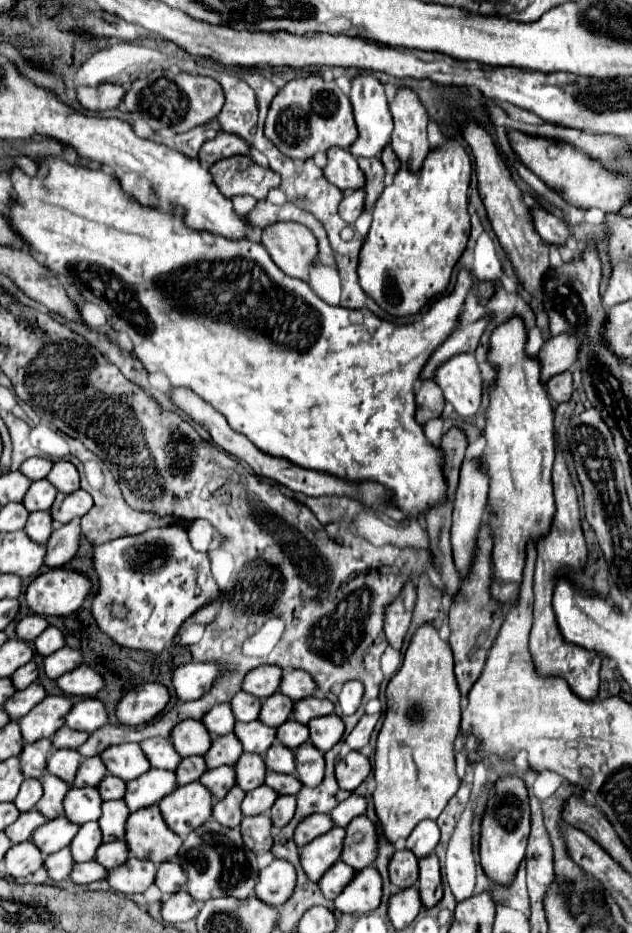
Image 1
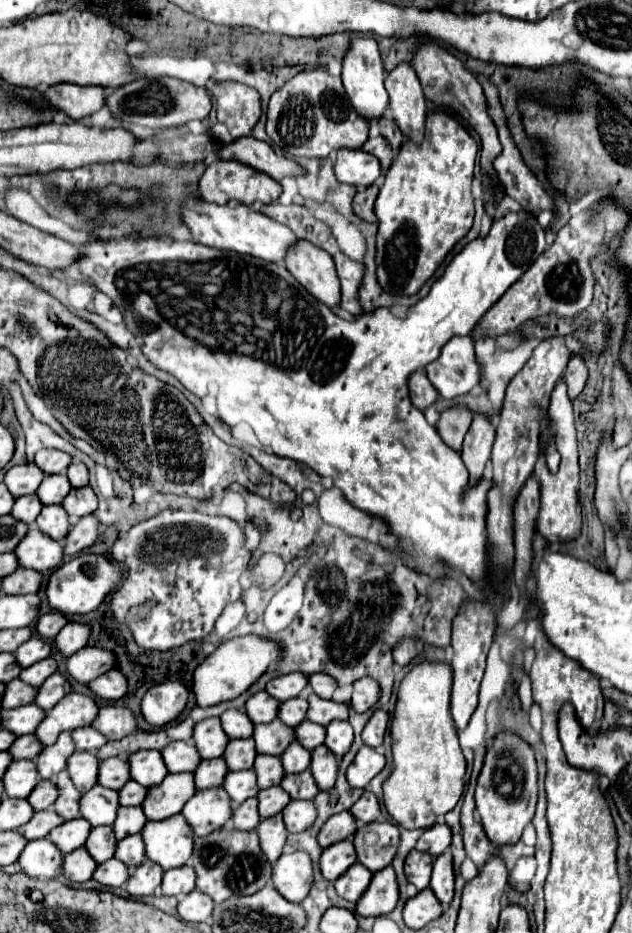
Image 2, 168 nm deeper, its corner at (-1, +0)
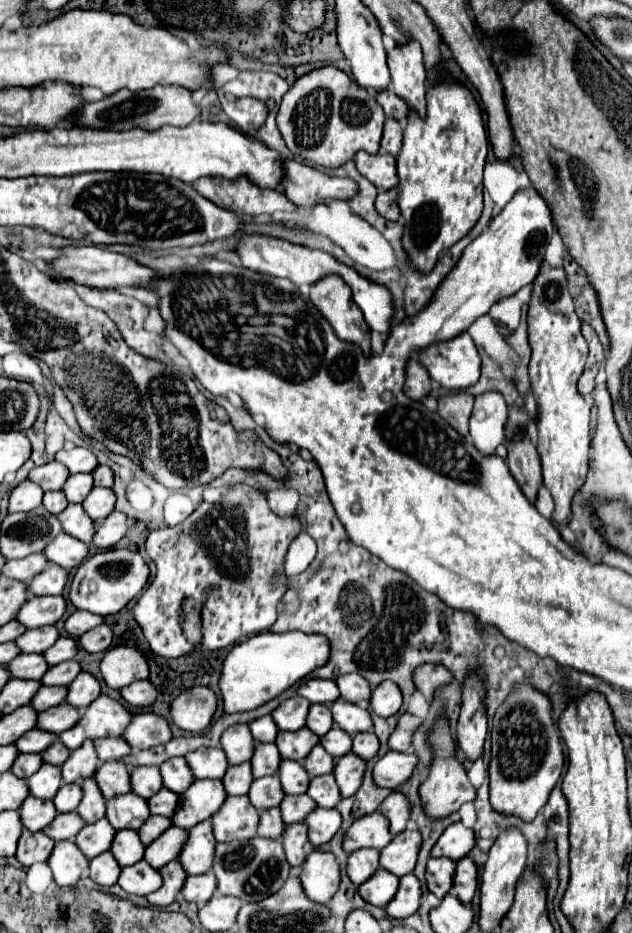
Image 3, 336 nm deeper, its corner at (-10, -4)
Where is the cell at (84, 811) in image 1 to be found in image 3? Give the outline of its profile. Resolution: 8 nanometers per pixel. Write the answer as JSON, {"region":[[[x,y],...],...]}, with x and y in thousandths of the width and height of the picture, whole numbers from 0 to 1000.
{"region":[[[198,850],[169,856],[166,876],[179,889],[220,889],[239,874],[233,859],[214,850]]]}

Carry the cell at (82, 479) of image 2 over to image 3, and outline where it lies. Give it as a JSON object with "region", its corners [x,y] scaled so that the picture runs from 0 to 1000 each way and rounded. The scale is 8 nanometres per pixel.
{"region":[[[153,498],[153,503],[144,509],[147,509],[147,520],[153,520],[153,522],[179,520],[179,505],[169,498]]]}

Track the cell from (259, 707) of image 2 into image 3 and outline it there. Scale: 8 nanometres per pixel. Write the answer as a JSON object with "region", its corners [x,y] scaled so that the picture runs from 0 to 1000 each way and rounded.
{"region":[[[457,747],[451,749],[432,764],[432,773],[438,775],[438,779],[445,783],[470,783],[483,777],[483,768],[486,768],[486,762],[489,762],[489,751],[479,749],[479,747]]]}

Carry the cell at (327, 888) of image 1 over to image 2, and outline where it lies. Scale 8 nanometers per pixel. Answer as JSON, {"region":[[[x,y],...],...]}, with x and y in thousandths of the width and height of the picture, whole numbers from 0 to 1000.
{"region":[[[566,925],[566,927],[557,927],[557,931],[551,931],[551,936],[544,936],[544,940],[538,940],[528,949],[541,964],[563,968],[582,953],[585,944],[589,944],[589,936]]]}

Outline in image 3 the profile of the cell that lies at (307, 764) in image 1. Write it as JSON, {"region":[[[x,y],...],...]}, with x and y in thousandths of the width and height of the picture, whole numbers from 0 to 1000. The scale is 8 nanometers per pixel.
{"region":[[[549,807],[533,814],[527,831],[540,846],[540,854],[555,854],[568,846],[574,826],[578,826],[578,816],[559,807]]]}

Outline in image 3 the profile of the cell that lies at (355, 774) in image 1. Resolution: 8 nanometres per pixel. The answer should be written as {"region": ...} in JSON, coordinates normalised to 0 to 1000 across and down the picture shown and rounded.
{"region":[[[612,805],[590,822],[590,837],[597,837],[597,841],[603,844],[628,846],[650,833],[657,820],[660,820],[657,809]]]}

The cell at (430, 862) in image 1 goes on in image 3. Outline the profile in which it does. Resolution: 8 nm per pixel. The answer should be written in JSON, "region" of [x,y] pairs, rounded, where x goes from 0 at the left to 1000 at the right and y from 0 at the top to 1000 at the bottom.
{"region":[[[745,919],[723,923],[723,936],[717,936],[717,957],[733,970],[742,970],[755,953],[755,927]]]}

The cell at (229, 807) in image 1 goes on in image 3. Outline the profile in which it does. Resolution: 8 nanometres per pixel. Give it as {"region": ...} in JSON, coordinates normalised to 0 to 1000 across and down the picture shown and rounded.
{"region":[[[441,865],[416,867],[410,874],[413,874],[413,882],[410,882],[410,886],[407,886],[407,895],[410,895],[410,897],[429,897],[429,899],[445,897],[451,884],[448,884],[448,880],[445,880]]]}

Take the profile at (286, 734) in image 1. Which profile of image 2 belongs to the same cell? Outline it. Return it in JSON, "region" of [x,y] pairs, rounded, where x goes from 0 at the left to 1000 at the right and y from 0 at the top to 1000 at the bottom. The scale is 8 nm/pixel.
{"region":[[[481,773],[468,779],[468,794],[475,794],[487,805],[497,805],[516,792],[516,781],[494,773]]]}

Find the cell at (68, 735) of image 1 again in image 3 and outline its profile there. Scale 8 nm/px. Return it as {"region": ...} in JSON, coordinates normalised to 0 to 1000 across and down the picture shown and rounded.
{"region":[[[166,790],[166,792],[153,792],[147,794],[150,803],[153,803],[153,811],[157,816],[179,816],[179,814],[191,814],[195,809],[207,807],[207,801],[201,798],[201,794],[195,790]]]}

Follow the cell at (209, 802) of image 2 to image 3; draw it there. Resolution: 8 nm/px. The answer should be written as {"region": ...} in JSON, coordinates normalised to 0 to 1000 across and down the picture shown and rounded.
{"region":[[[359,854],[356,863],[337,871],[334,882],[343,901],[391,901],[407,891],[410,871],[394,861],[394,854]]]}

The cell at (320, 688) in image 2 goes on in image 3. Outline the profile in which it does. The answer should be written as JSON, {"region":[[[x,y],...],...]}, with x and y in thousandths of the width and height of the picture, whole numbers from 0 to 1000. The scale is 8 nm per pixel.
{"region":[[[552,721],[543,726],[530,728],[540,749],[552,753],[565,753],[568,749],[584,749],[587,747],[587,736],[584,732],[568,723],[568,721]]]}

